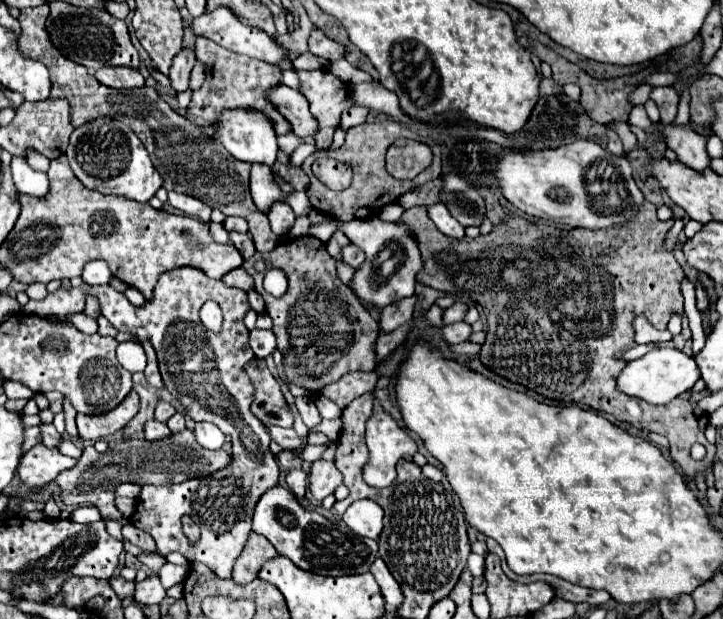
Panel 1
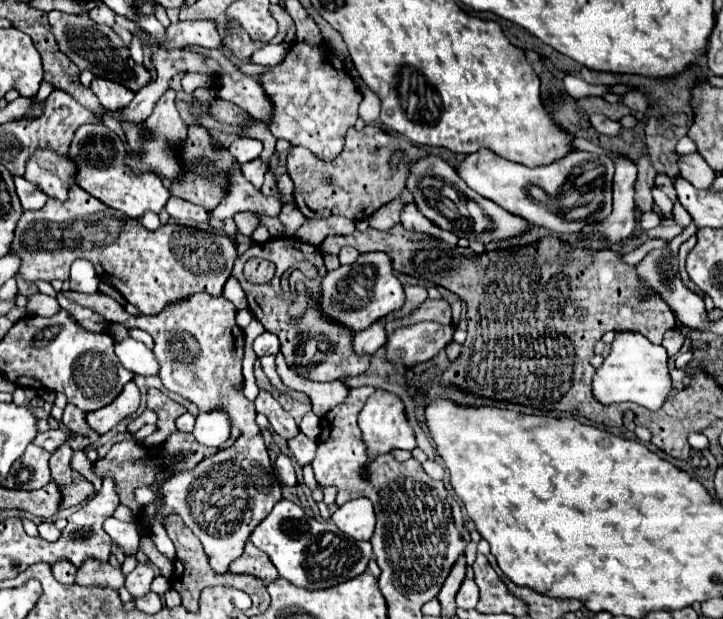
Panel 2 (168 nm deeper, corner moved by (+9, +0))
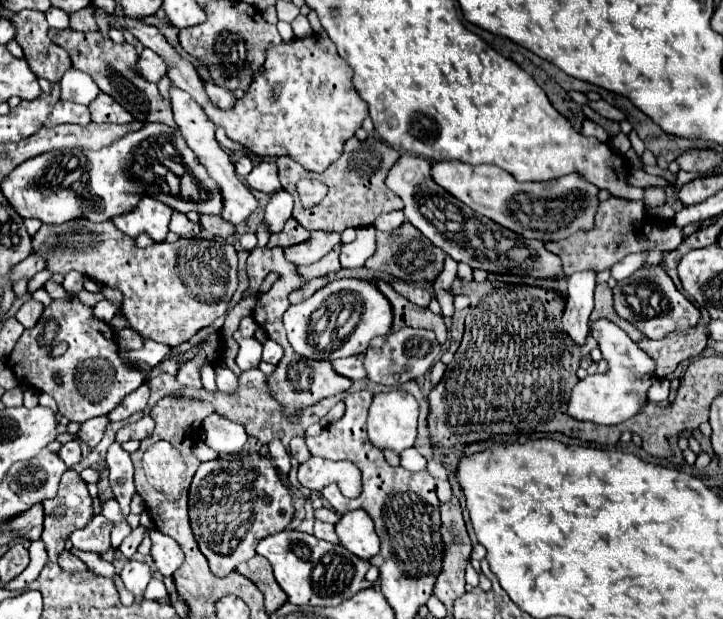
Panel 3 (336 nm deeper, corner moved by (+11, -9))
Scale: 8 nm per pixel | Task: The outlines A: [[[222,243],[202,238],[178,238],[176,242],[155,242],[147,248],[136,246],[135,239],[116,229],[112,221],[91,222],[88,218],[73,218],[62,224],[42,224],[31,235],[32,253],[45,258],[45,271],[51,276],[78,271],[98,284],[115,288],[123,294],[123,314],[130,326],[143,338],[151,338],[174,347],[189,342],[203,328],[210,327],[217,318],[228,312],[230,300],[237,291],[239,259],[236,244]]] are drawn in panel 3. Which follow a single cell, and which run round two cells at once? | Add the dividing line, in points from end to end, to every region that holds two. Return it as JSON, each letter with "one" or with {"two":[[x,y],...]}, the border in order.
{"A":"one"}

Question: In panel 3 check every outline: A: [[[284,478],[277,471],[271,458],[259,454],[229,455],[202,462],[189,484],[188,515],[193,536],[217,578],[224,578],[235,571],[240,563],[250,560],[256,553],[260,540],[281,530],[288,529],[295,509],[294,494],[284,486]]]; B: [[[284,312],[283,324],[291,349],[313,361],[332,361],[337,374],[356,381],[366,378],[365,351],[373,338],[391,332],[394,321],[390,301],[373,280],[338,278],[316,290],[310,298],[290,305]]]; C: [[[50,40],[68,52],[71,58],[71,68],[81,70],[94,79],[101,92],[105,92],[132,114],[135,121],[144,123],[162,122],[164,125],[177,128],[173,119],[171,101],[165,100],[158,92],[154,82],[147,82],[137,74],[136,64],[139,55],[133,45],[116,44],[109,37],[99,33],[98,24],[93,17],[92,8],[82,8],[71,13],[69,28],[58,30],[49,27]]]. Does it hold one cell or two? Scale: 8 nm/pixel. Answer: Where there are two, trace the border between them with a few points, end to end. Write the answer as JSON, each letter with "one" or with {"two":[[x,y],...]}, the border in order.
{"A":"one","B":{"two":[[364,353],[337,357],[332,361]]},"C":{"two":[[69,28],[72,27],[82,31],[98,31]]}}

